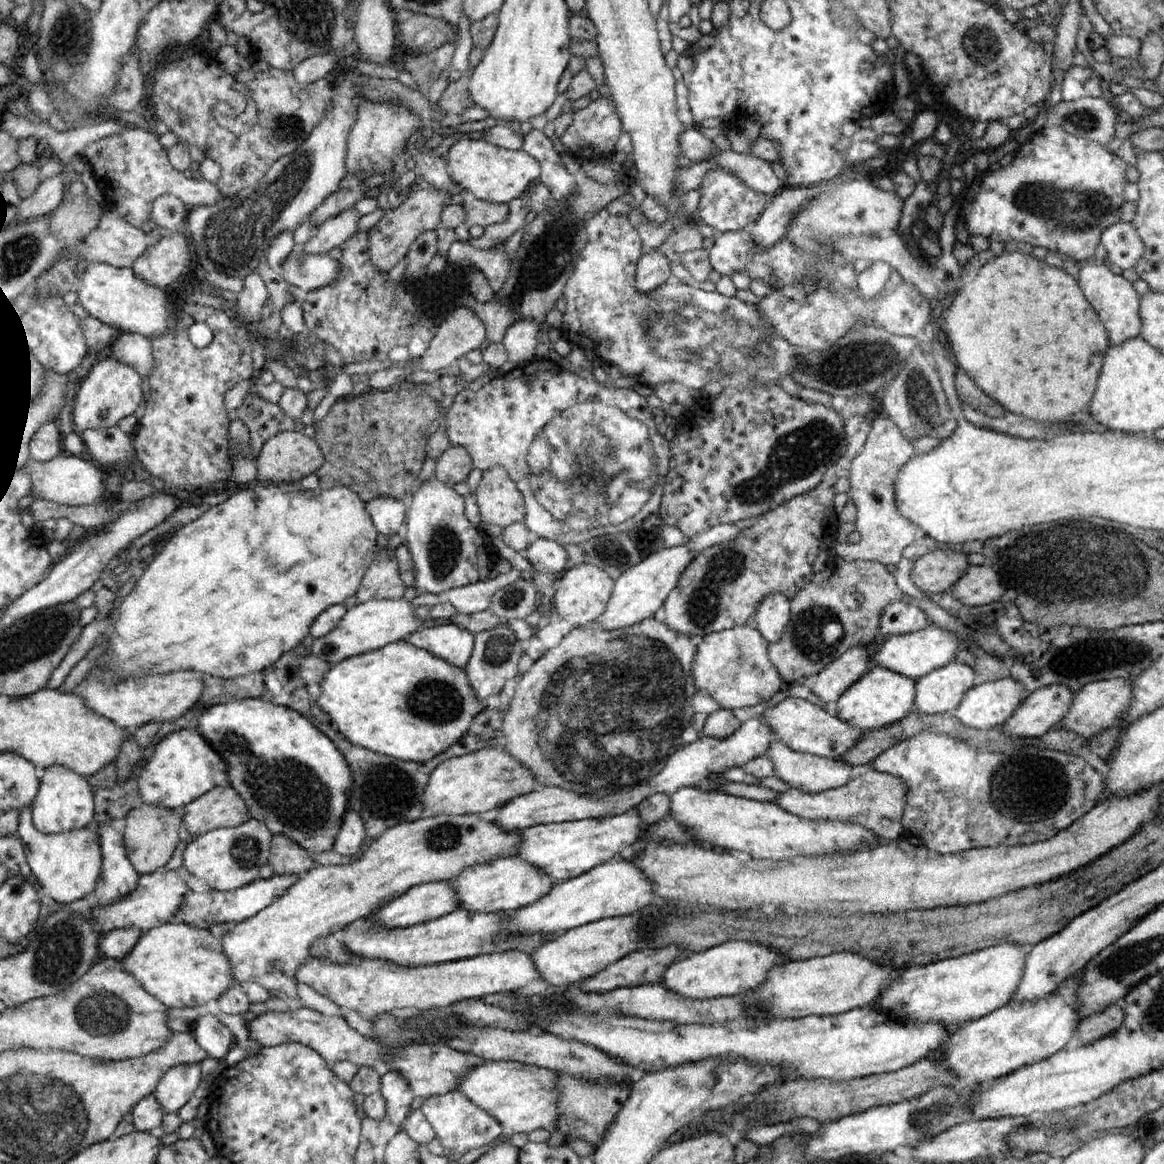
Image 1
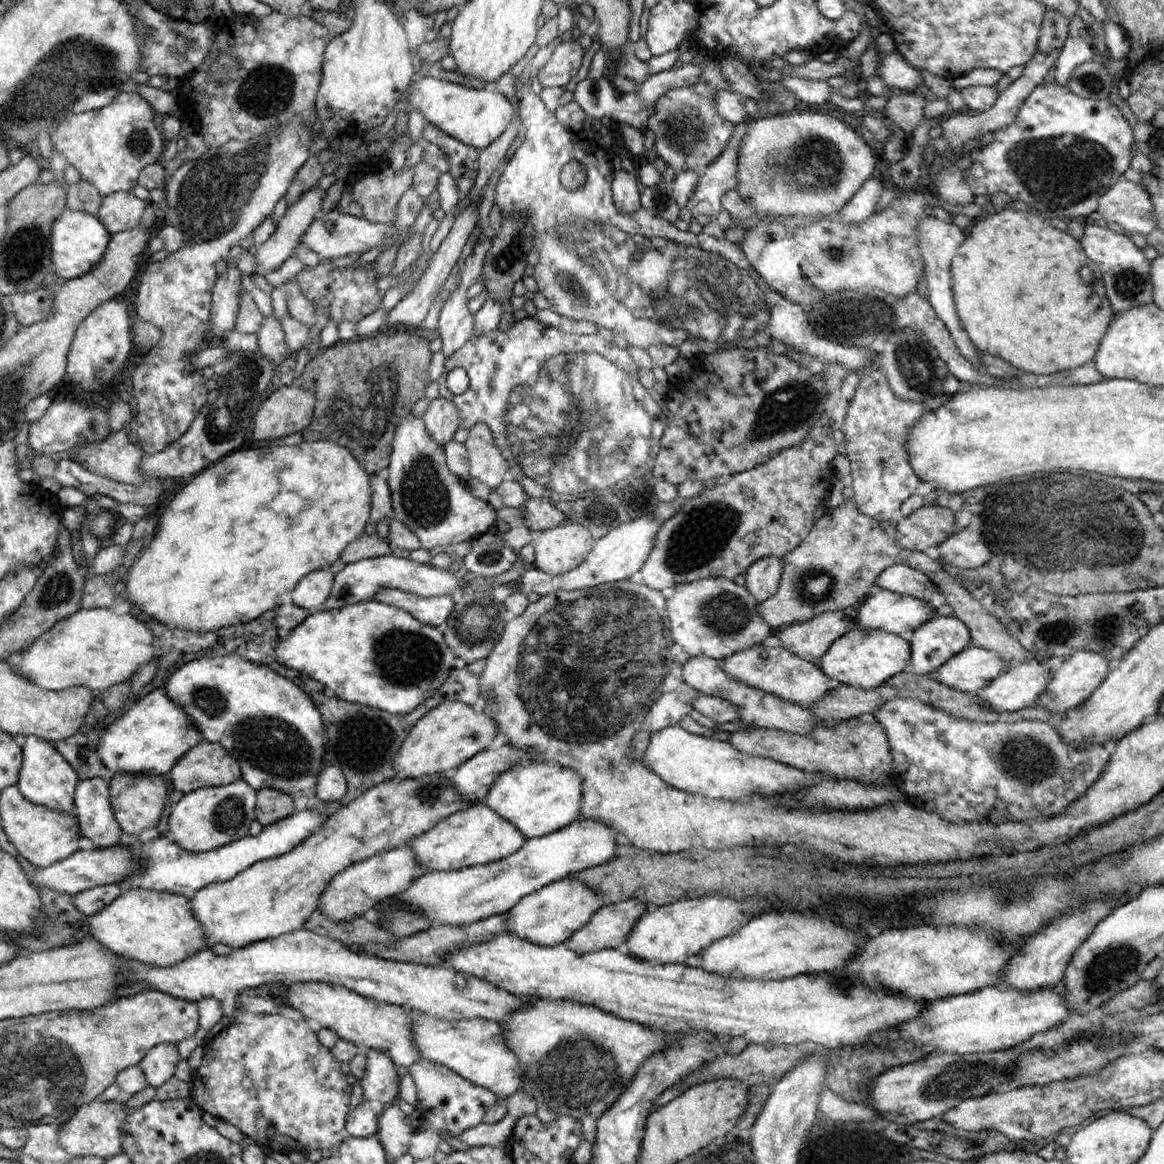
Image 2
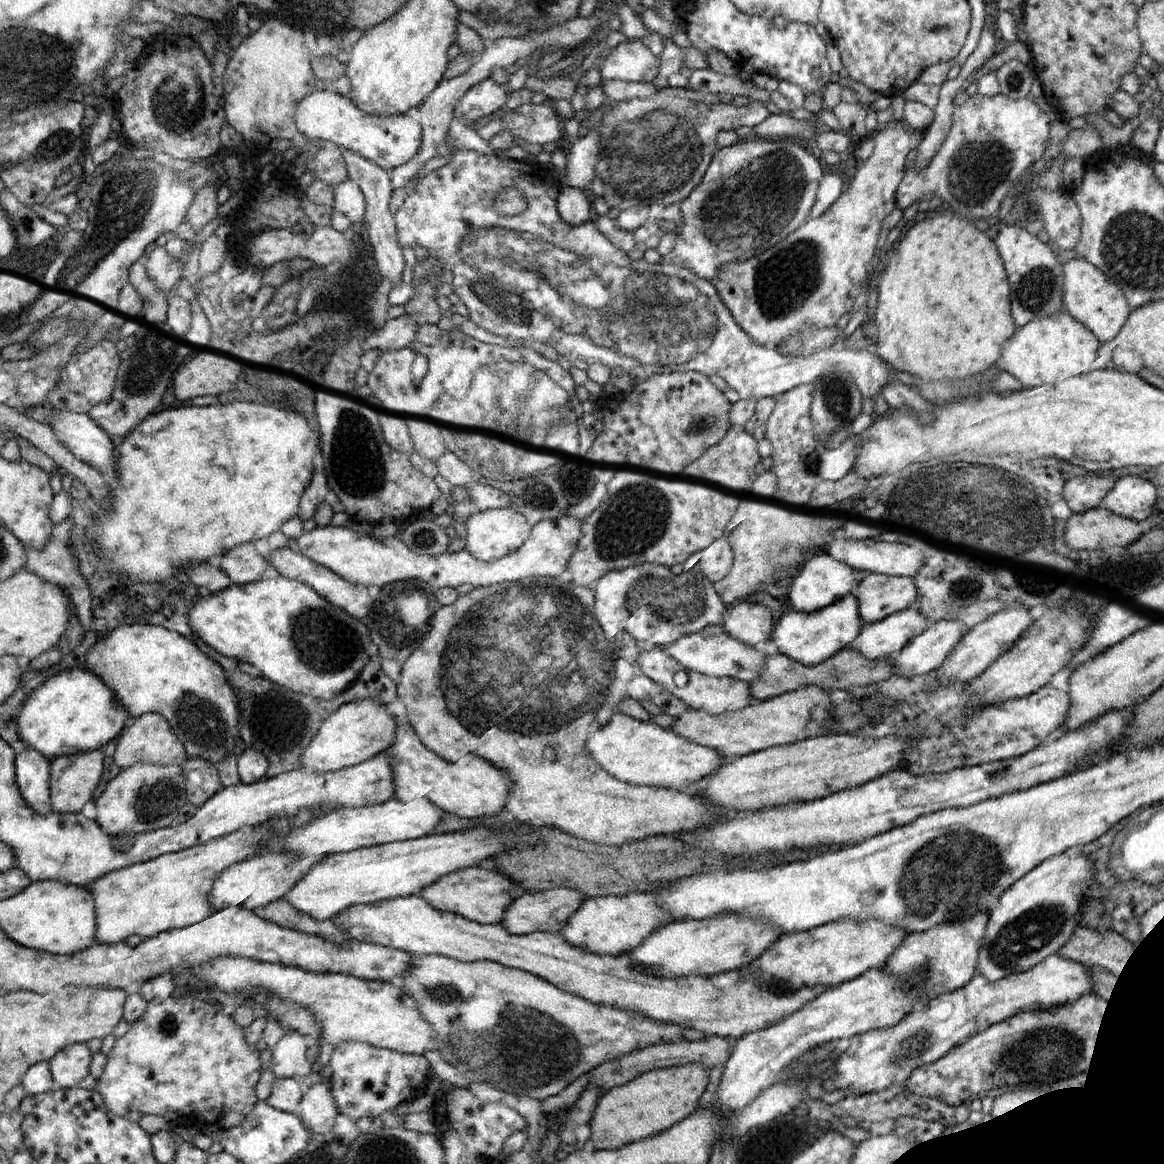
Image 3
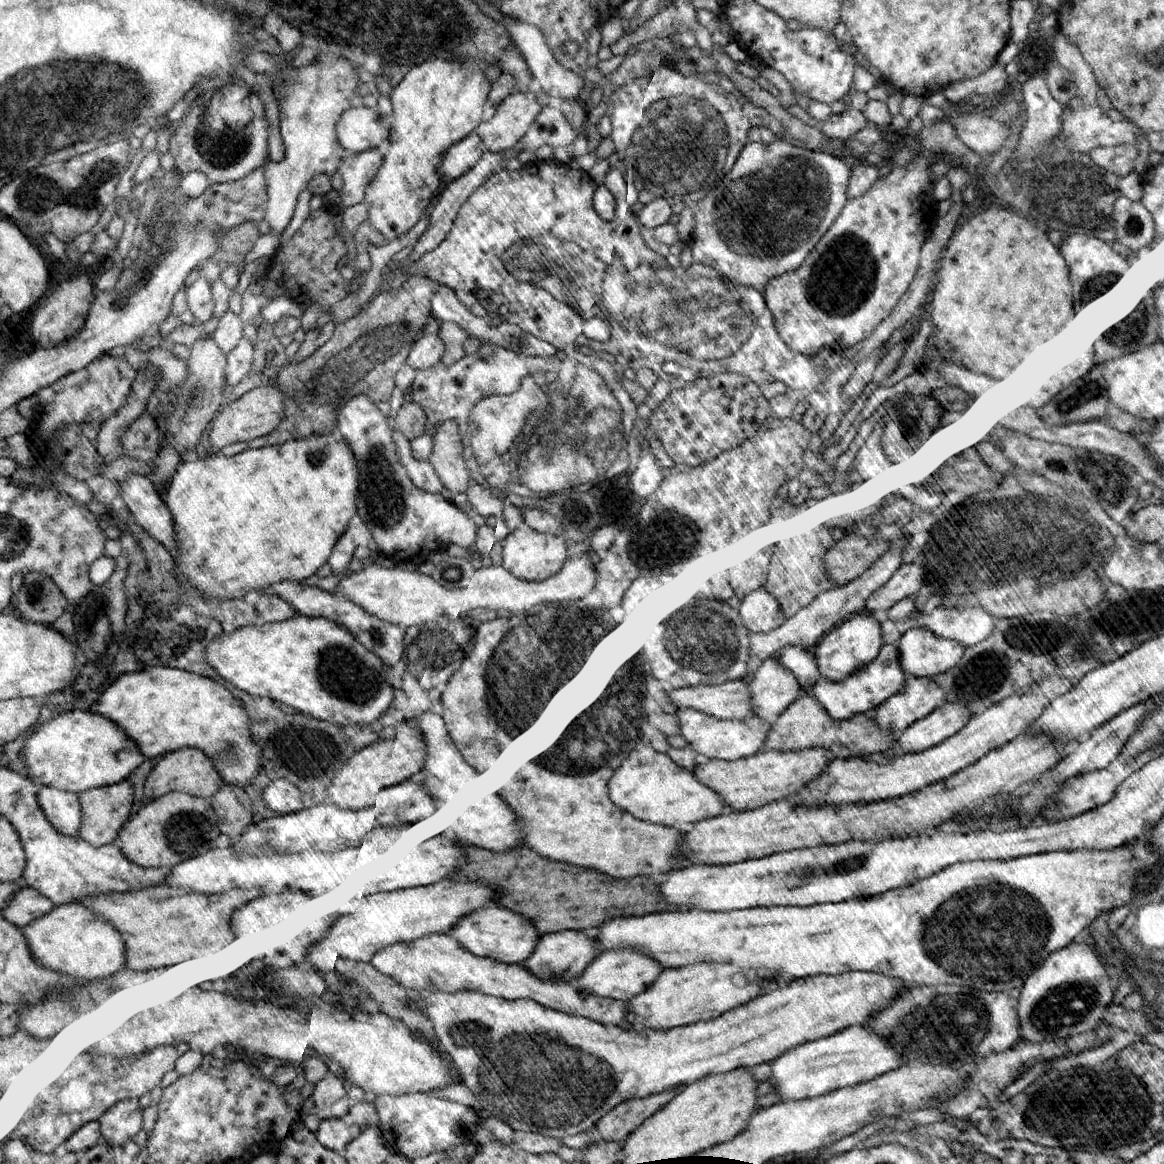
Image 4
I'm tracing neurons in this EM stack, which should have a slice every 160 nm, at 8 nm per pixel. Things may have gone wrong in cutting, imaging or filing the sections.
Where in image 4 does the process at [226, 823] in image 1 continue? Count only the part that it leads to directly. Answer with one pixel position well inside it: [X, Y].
[190, 771]

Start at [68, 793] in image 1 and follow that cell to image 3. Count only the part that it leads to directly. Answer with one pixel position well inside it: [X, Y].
[67, 848]

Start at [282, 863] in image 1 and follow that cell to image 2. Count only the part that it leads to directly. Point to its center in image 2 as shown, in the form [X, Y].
[273, 805]

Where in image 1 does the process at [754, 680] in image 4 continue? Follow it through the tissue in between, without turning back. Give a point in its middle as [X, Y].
[830, 685]

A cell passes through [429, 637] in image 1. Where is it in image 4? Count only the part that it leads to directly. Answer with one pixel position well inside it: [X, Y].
[387, 641]

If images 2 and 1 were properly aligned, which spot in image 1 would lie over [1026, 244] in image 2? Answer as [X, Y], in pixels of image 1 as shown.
[1032, 289]

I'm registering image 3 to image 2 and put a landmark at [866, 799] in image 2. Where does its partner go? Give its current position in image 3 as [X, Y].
[822, 770]

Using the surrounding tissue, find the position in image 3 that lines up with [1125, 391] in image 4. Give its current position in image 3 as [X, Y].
[1038, 369]

